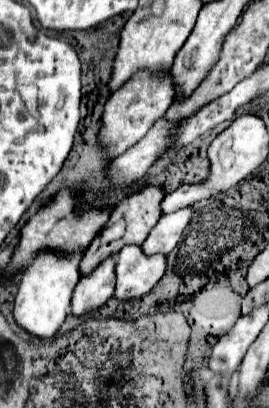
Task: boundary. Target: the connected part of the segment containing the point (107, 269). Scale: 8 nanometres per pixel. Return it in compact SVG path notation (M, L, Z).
M110 254L108 258L104 258L104 262L100 262L100 266L96 266L96 270L80 276L80 282L76 284L72 296L72 314L82 316L86 312L92 312L114 294L114 266L116 260L114 254Z

